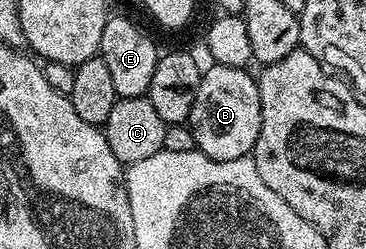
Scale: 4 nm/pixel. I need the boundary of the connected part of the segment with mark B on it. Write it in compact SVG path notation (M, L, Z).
M211 64L202 74L196 99L192 103L190 120L188 122L192 135L194 136L195 150L208 159L217 161L231 161L241 157L249 157L254 152L256 135L260 135L260 91L255 74L246 69L236 67L224 67L223 65Z

